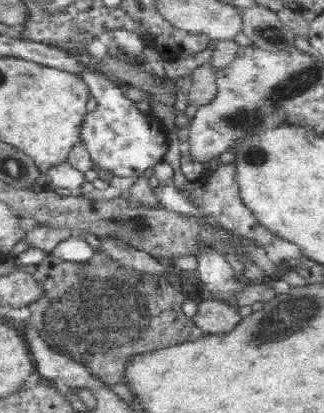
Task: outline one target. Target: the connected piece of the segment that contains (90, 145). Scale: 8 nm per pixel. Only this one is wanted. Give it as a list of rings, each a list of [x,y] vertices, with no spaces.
[[[92,72],[81,76],[88,84],[90,94],[97,100],[94,110],[86,110],[80,126],[80,142],[89,153],[93,168],[104,170],[115,178],[136,178],[149,175],[169,150],[167,126],[141,112],[136,102],[122,93],[120,88]]]

